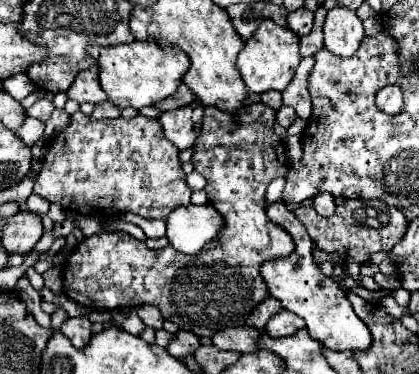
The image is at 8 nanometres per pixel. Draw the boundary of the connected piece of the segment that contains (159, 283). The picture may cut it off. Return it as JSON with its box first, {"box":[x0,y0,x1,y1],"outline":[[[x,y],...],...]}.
{"box":[63,102,293,338],"outline":[[[251,102],[237,112],[223,112],[215,106],[205,106],[205,118],[201,134],[195,142],[193,164],[195,170],[207,178],[205,192],[211,206],[223,216],[223,230],[219,236],[203,246],[195,256],[183,256],[175,248],[165,246],[163,250],[149,250],[145,242],[125,232],[101,232],[83,240],[69,256],[63,268],[63,294],[73,302],[89,310],[115,310],[115,308],[137,308],[153,304],[161,308],[165,320],[175,322],[181,330],[189,330],[197,336],[211,338],[217,330],[227,326],[241,326],[251,310],[269,296],[259,268],[271,258],[283,258],[293,252],[293,238],[265,214],[265,190],[277,176],[285,176],[289,160],[285,156],[283,140],[273,132],[277,110],[263,102]]]}

